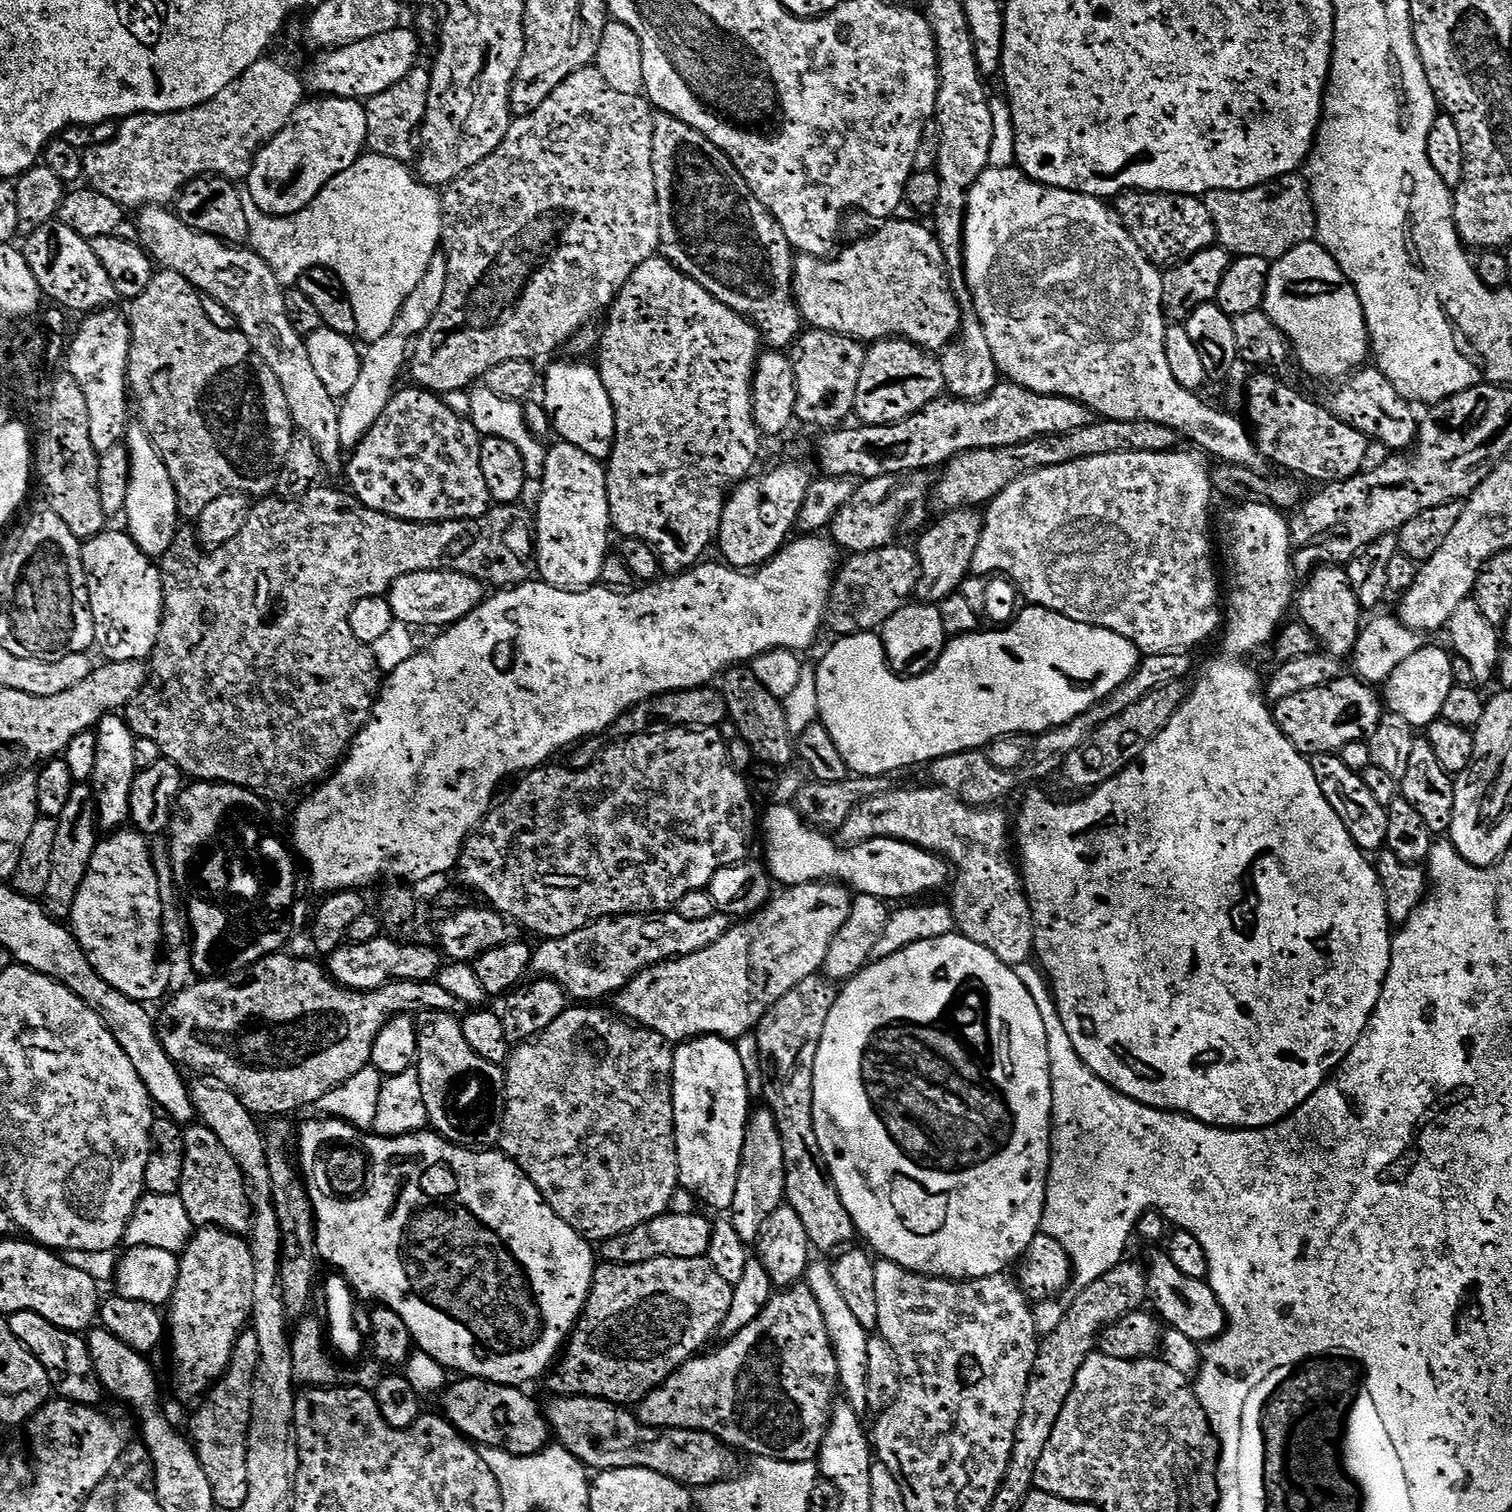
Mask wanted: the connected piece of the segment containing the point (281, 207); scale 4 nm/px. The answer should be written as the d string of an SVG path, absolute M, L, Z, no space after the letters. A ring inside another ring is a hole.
M340 96L305 99L283 130L257 152L246 181L250 203L268 216L287 218L298 214L342 170L354 166L367 142L361 101L343 100ZM301 171L306 175L300 174Z

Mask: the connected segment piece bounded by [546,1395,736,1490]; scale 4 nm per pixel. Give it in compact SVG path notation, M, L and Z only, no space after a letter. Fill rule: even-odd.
M553 1395L551 1399L548 1408L546 1404L546 1421L555 1439L557 1436L561 1446L574 1459L581 1460L588 1468L596 1468L597 1473L623 1468L654 1470L654 1474L662 1474L692 1490L707 1488L710 1484L719 1484L721 1480L727 1480L733 1475L732 1467L736 1464L735 1458L732 1457L733 1449L708 1432L700 1432L696 1428L665 1428L663 1426L651 1428L637 1420L627 1407L589 1396Z

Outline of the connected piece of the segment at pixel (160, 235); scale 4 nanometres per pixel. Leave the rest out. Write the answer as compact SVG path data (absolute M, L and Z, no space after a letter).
M147 205L139 216L138 242L157 265L169 272L180 274L199 293L207 297L216 294L218 298L229 302L233 296L228 294L228 288L224 284L224 276L228 270L226 266L228 266L228 258L240 258L240 256L226 252L227 244L216 236L202 235L192 228L187 228L175 213L165 207Z

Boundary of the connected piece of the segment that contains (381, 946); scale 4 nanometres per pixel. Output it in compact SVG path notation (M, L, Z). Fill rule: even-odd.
M391 935L376 936L373 940L364 940L361 944L345 943L334 950L326 960L326 972L340 988L355 988L358 992L372 992L375 988L381 988L389 982L398 980L423 980L431 981L439 973L442 967L442 956L435 947L427 948L424 944L399 944Z

